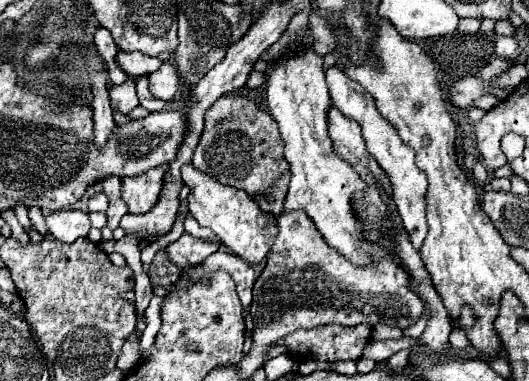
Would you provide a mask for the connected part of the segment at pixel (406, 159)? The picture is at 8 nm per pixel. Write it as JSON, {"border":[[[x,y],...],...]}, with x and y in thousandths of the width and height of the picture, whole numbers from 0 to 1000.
{"border":[[[628,173],[616,186],[616,215],[624,231],[624,252],[631,278],[650,304],[673,315],[684,331],[684,357],[692,367],[696,399],[711,415],[718,441],[737,462],[741,488],[745,488],[745,530],[749,530],[756,572],[764,583],[764,604],[771,609],[779,646],[790,656],[798,646],[805,609],[809,609],[805,567],[802,567],[802,504],[805,504],[809,472],[805,472],[802,451],[794,451],[794,441],[786,436],[779,388],[771,388],[756,367],[749,336],[733,315],[726,315],[726,304],[715,294],[715,283],[707,273],[707,257],[673,210],[662,210],[639,173]]]}

